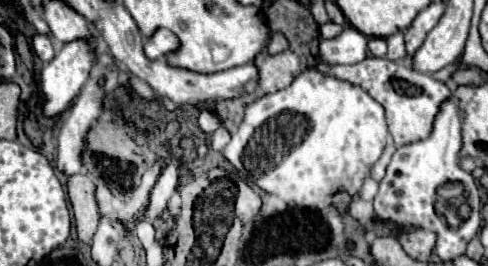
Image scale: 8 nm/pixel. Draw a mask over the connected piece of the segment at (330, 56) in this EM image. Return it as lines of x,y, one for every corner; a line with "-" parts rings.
344,26
342,34
334,40
320,40
320,58
328,64
358,64
368,56
368,38
352,26

